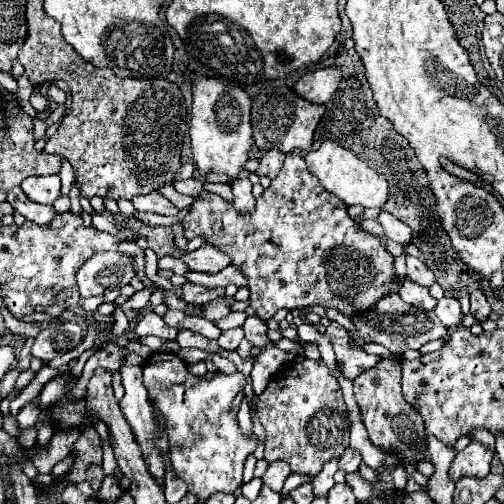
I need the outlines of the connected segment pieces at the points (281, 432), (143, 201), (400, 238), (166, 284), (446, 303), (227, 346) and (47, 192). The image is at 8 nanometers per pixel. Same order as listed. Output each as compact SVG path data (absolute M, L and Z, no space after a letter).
M304 360L302 364L288 364L284 372L274 376L262 396L258 398L258 420L266 432L266 452L264 458L268 462L272 460L284 460L290 464L290 470L302 476L316 476L322 468L322 464L334 456L342 456L348 448L348 436L350 436L350 422L346 422L346 406L340 392L340 386L336 378L328 372L324 362L318 364L312 360Z
M156 190L146 194L146 196L134 196L132 204L140 212L156 212L156 214L166 214L166 216L178 214L178 208Z
M382 212L382 214L378 216L378 220L380 220L380 224L384 226L386 236L392 238L394 242L400 242L400 244L404 244L404 246L412 242L412 232L410 232L410 228L408 228L404 222L400 222L398 218L394 218L392 214Z
M150 248L145 249L144 253L146 261L146 276L159 287L166 290L172 290L179 298L182 298L182 291L179 287L173 286L168 279L165 281L163 277L158 275L158 257L156 254Z
M442 298L436 306L436 316L440 318L440 322L448 328L456 328L462 324L462 312L460 312L460 302L456 298Z
M241 327L232 328L232 330L226 330L226 332L222 332L222 336L218 338L218 344L220 344L224 350L228 350L228 352L234 352L234 350L238 348L240 340L243 338L244 331Z
M30 176L20 184L20 188L32 202L52 204L60 196L60 176Z

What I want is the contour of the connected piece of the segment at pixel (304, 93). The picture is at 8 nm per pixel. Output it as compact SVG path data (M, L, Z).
M322 68L322 70L304 74L294 84L294 92L312 104L326 104L332 98L332 94L336 92L338 82L340 82L338 68Z

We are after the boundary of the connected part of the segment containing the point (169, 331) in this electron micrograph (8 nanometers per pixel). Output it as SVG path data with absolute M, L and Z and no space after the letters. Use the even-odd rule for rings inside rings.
M142 310L140 312L140 318L134 322L134 332L140 338L154 334L154 336L164 338L164 340L174 340L176 334L178 334L178 330L170 328L154 310Z

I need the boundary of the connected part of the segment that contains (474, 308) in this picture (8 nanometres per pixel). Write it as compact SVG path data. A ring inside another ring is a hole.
M474 290L474 292L470 294L470 312L472 312L480 322L486 320L488 314L492 312L492 308L490 308L490 304L488 304L488 300L486 300L486 294L484 294L482 290Z

